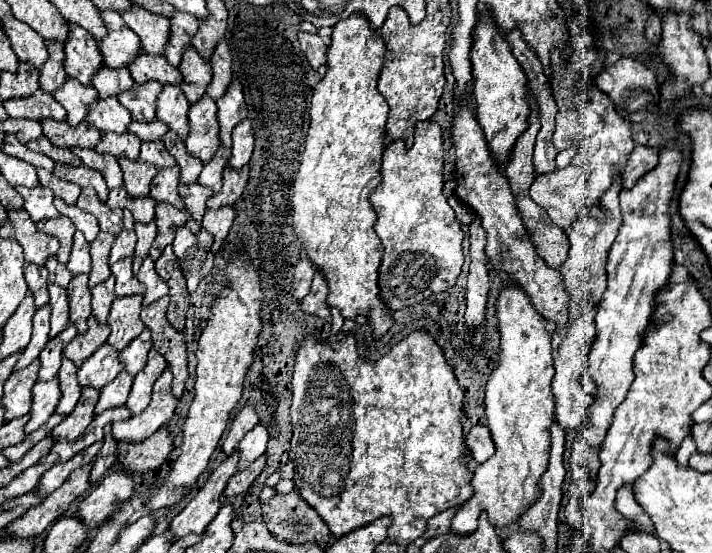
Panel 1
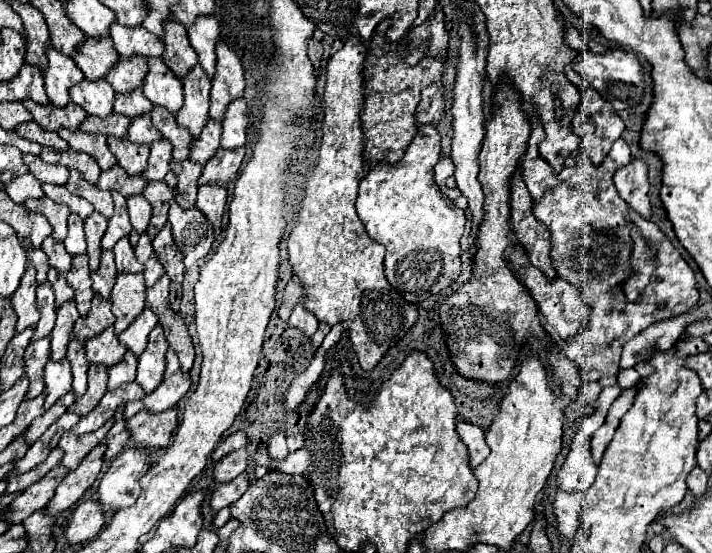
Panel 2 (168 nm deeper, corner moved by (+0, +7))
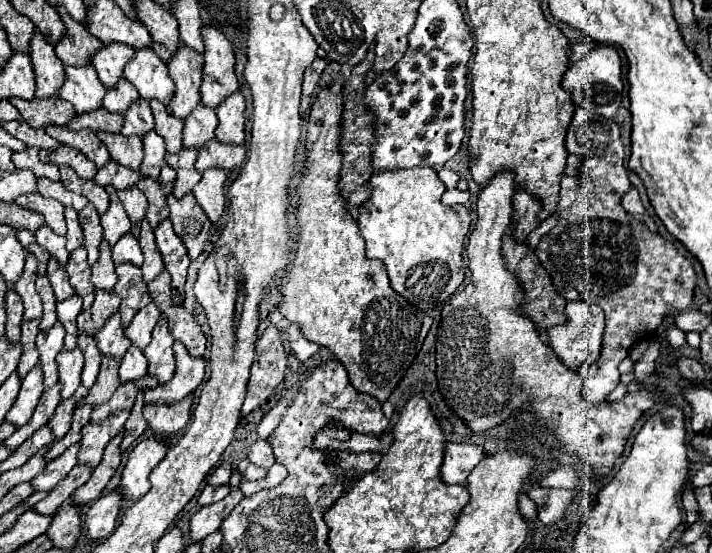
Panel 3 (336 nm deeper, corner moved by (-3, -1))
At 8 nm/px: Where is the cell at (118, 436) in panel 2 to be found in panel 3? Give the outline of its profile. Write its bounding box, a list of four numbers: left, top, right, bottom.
[120,393,146,451]

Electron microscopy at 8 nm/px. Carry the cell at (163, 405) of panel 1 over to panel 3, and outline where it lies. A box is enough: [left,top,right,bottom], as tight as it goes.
[144,343,204,405]

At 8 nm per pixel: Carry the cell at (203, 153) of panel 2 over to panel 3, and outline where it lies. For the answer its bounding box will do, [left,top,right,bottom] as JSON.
[184,105,218,149]

